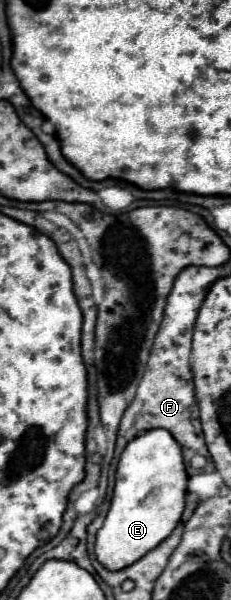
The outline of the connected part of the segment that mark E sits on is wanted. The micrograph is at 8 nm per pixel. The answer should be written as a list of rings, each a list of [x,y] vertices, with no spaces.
[[[148,430],[128,442],[118,460],[110,510],[96,534],[94,552],[98,562],[108,570],[122,570],[168,538],[184,512],[186,482],[182,448],[166,430]]]

